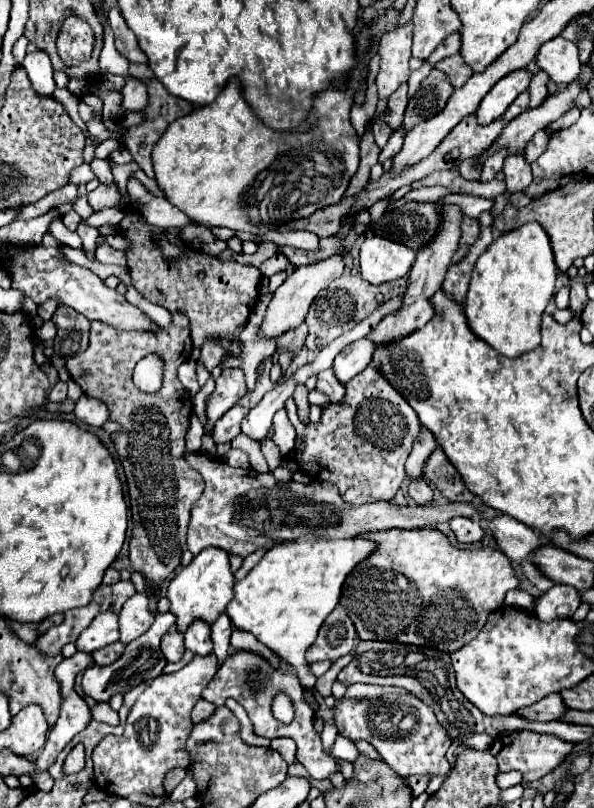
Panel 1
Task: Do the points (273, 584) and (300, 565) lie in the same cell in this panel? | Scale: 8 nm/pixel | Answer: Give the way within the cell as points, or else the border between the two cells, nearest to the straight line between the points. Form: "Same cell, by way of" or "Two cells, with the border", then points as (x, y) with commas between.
Same cell, by way of (291, 580)

